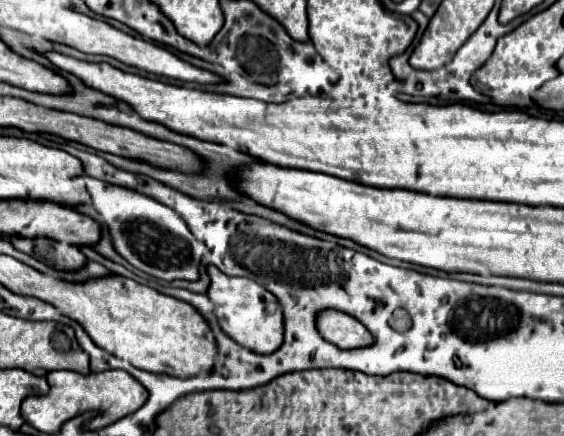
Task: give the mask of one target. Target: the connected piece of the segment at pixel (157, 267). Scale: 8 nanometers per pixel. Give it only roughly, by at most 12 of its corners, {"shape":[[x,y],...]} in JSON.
{"shape":[[85,176],[115,250],[159,280],[199,280],[205,244],[165,204]]}

